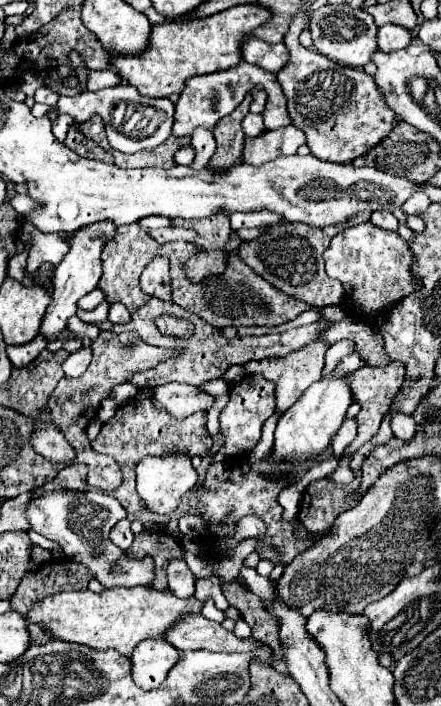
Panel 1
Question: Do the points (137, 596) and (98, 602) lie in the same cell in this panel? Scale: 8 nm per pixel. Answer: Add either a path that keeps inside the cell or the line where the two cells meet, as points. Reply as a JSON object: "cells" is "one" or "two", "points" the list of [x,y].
{"cells":"one","points":[[117,603]]}

